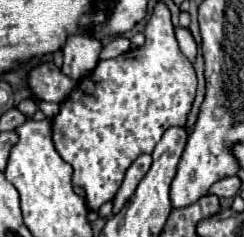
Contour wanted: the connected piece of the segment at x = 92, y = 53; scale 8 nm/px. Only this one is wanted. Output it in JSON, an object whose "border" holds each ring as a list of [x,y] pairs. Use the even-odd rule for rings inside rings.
{"border":[[[71,35],[63,47],[65,61],[61,71],[71,79],[83,79],[95,69],[101,47],[103,43],[99,39],[89,35]]]}

